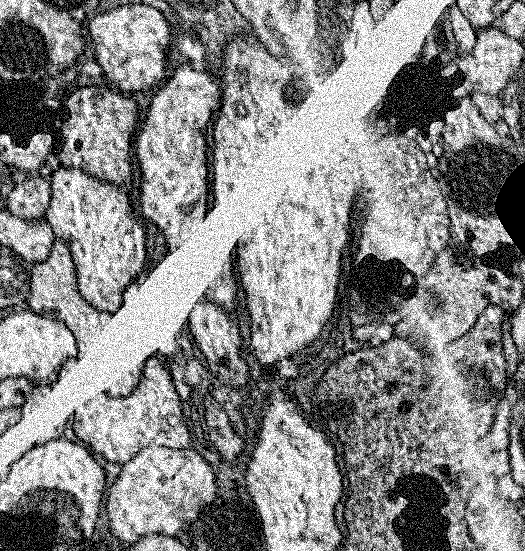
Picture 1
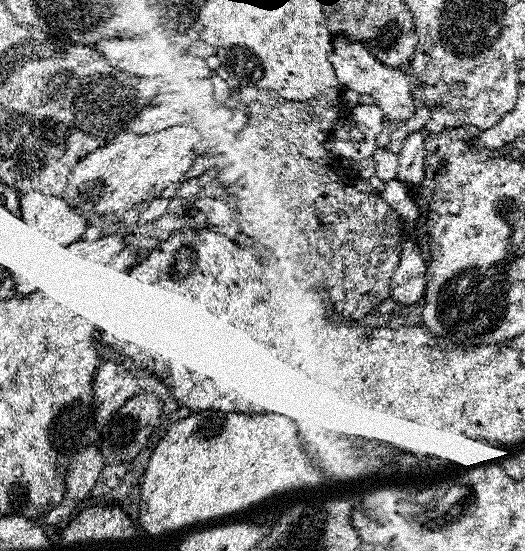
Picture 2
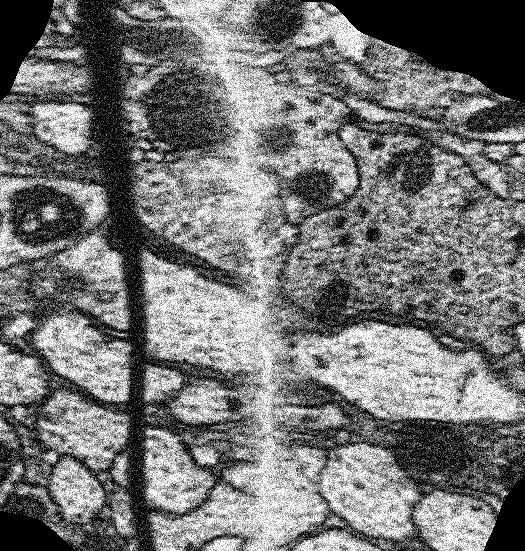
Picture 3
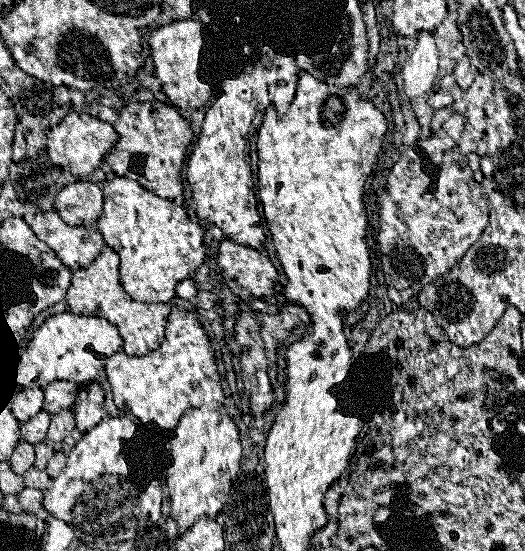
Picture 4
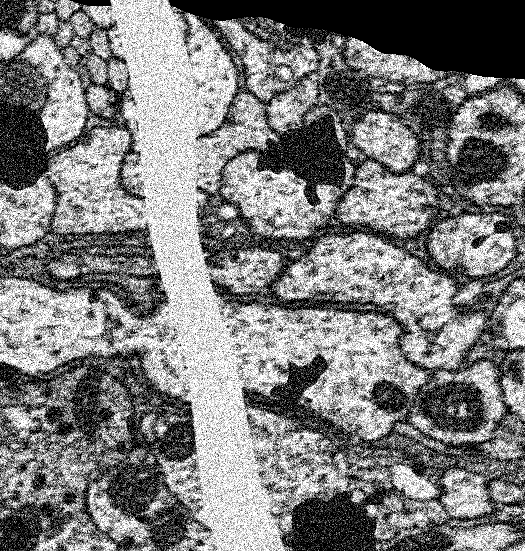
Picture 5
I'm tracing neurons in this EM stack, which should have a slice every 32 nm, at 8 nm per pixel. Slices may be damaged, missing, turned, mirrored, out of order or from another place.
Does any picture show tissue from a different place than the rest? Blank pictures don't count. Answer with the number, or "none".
2

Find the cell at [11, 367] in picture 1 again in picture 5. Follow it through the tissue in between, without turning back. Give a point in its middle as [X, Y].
[209, 82]

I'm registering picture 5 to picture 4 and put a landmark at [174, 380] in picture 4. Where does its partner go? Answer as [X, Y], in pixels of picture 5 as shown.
[88, 193]

